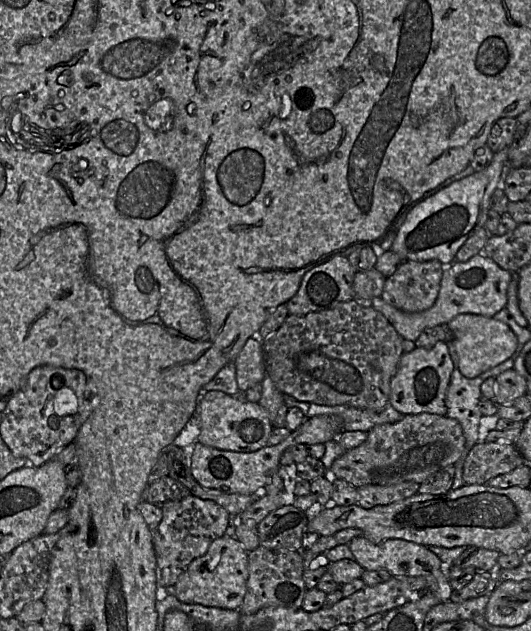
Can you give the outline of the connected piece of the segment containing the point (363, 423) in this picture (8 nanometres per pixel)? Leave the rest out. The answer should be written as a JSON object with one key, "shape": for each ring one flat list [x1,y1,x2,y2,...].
{"shape":[[310,403,308,418,323,414,339,417,342,420,342,431,345,432,368,432,377,425,396,423,404,417,404,414,394,409,390,403,379,412,351,406,324,406]]}

